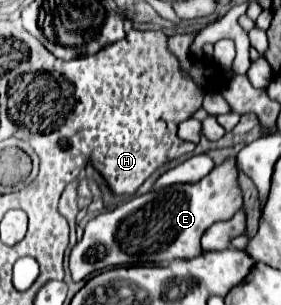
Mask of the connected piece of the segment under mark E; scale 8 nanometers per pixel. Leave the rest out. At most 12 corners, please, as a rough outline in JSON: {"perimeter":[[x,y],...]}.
{"perimeter":[[234,161],[90,219],[72,281],[198,257],[242,205]]}

